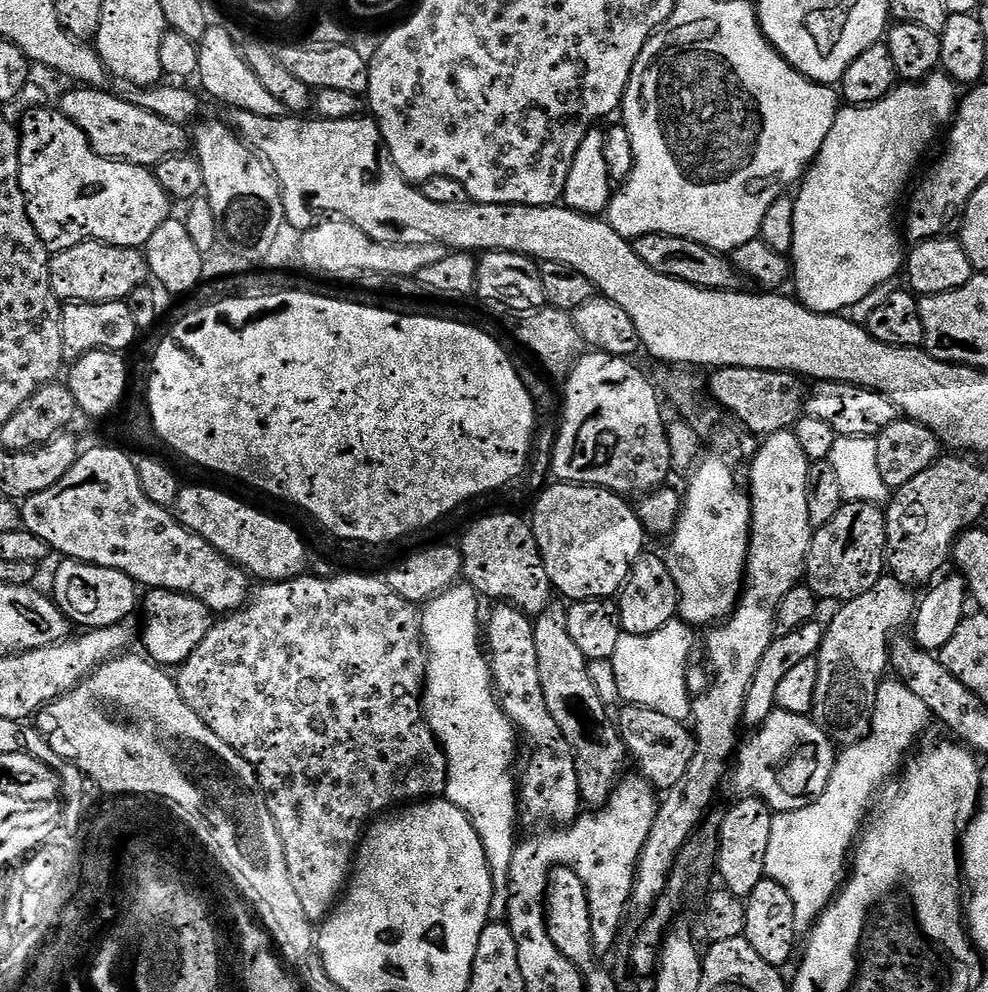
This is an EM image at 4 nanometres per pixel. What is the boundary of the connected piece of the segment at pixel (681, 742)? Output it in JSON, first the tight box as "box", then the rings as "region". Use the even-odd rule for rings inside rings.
{"box":[614,706,696,790],"region":[[[624,706],[619,709],[620,717],[615,717],[614,724],[620,734],[620,741],[624,743],[627,755],[637,764],[639,775],[643,776],[653,788],[666,790],[674,786],[674,782],[682,779],[686,774],[686,766],[690,766],[690,758],[696,753],[696,738],[691,731],[684,729],[685,725],[674,718],[666,718],[666,714],[658,714],[658,710],[646,710]]]}

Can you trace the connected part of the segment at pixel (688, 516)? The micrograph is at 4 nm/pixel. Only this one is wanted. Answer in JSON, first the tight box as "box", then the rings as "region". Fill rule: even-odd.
{"box":[666,455,752,626],"region":[[[723,455],[710,456],[709,460],[701,459],[691,473],[693,476],[688,484],[688,493],[685,491],[682,496],[680,519],[670,533],[672,541],[666,551],[670,578],[674,580],[680,595],[679,615],[684,623],[693,626],[716,626],[732,615],[744,586],[744,567],[748,561],[748,539],[752,529],[752,502],[747,491],[743,487],[736,488],[736,476]]]}

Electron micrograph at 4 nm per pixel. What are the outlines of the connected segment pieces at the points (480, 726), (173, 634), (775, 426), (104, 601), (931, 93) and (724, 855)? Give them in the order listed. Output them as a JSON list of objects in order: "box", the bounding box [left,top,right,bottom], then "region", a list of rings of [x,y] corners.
[{"box":[422,582,518,922],"region":[[[460,582],[423,605],[426,663],[422,703],[424,718],[436,739],[440,741],[440,747],[444,749],[444,756],[448,760],[446,798],[472,819],[474,830],[486,850],[486,858],[492,871],[492,901],[488,919],[492,922],[504,922],[508,918],[510,862],[514,858],[518,843],[518,784],[513,776],[514,765],[518,760],[518,733],[500,709],[496,698],[492,666],[482,647],[482,612],[480,616],[479,602],[481,603],[472,585]]]},{"box":[142,588,214,666],"region":[[[153,588],[147,593],[148,597],[143,597],[142,612],[144,608],[144,628],[142,624],[142,644],[144,640],[143,651],[146,653],[147,659],[155,662],[160,666],[179,666],[186,662],[186,658],[190,658],[190,654],[194,654],[194,650],[198,650],[198,646],[206,638],[206,634],[211,630],[214,620],[210,615],[208,607],[200,600],[195,600],[187,592],[171,592],[165,588]]]},{"box":[711,368,806,438],"region":[[[718,368],[711,373],[712,396],[717,405],[721,404],[737,421],[745,424],[748,431],[763,438],[775,432],[787,432],[795,429],[797,422],[806,412],[806,388],[803,388],[801,377],[791,372],[771,372],[753,368]]]},{"box":[50,558,138,630],"region":[[[64,558],[59,562],[61,564],[57,566],[56,573],[52,576],[50,595],[60,607],[60,613],[73,625],[81,624],[81,629],[84,630],[105,628],[121,624],[133,615],[131,612],[135,608],[137,611],[138,585],[126,574],[102,566],[83,564],[81,560]]]},{"box":[790,70,957,314],"region":[[[937,70],[924,80],[893,87],[872,104],[844,106],[837,111],[834,126],[830,126],[830,134],[826,134],[826,142],[822,142],[822,150],[818,150],[815,160],[808,165],[798,184],[800,193],[794,196],[796,209],[790,272],[794,284],[796,280],[795,295],[804,307],[812,312],[844,314],[876,287],[901,275],[906,264],[906,248],[900,245],[902,236],[898,231],[896,203],[916,163],[935,142],[940,127],[942,132],[955,117],[957,107],[957,85],[951,76]]]},{"box":[714,798,774,898],"region":[[[740,798],[737,801],[737,804],[725,814],[724,821],[720,824],[714,872],[717,877],[720,875],[719,883],[727,892],[747,898],[754,890],[754,886],[758,886],[758,882],[766,879],[764,875],[766,849],[770,847],[774,813],[764,800]]]}]

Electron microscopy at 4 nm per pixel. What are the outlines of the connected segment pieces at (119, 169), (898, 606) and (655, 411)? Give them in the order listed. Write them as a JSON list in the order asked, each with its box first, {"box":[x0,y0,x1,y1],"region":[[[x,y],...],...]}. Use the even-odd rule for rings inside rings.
[{"box":[18,106,170,253],"region":[[[45,106],[27,112],[18,125],[18,135],[20,138],[20,185],[26,198],[30,222],[34,226],[34,230],[38,230],[38,238],[42,238],[42,242],[48,247],[49,253],[61,252],[87,240],[103,240],[104,243],[114,246],[143,249],[150,238],[150,234],[154,234],[154,230],[158,230],[158,226],[162,226],[162,222],[170,219],[170,212],[168,212],[170,197],[163,186],[159,184],[155,171],[151,167],[142,164],[129,164],[127,160],[111,160],[105,156],[99,156],[90,146],[86,134],[82,134],[82,130],[78,130],[78,126],[74,126],[74,122],[70,122],[70,118],[63,116],[55,107]]]},{"box":[810,574,918,746],"region":[[[890,574],[880,577],[866,594],[858,594],[858,598],[843,601],[832,621],[827,621],[824,637],[820,643],[820,651],[816,653],[818,662],[818,686],[814,689],[814,706],[810,716],[828,739],[836,746],[847,746],[858,743],[868,735],[868,726],[872,715],[872,705],[876,702],[876,695],[881,684],[886,679],[890,668],[890,649],[892,641],[899,628],[913,623],[918,607],[918,596],[915,596],[909,585],[898,582]]]},{"box":[551,350,673,494],"region":[[[588,350],[576,361],[568,379],[563,381],[564,421],[558,424],[551,467],[551,475],[557,481],[606,488],[617,494],[646,494],[667,481],[664,479],[668,472],[673,471],[673,466],[666,419],[660,413],[662,400],[658,395],[657,385],[649,377],[648,381],[632,363],[631,359],[623,356]]]}]

